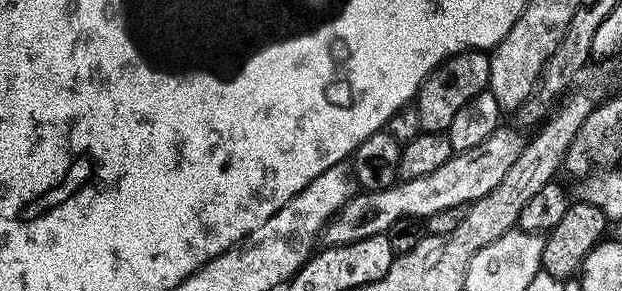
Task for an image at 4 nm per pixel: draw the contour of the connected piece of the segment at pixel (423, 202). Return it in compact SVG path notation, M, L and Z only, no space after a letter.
M499 126L478 146L452 155L444 165L438 166L438 170L434 170L434 174L400 180L388 188L373 192L357 191L324 227L323 243L329 248L346 246L362 238L383 236L390 226L394 226L394 222L407 216L425 218L448 212L451 208L463 209L469 202L490 194L490 190L494 190L494 186L506 178L506 170L518 162L518 154L522 154L525 143L525 137L520 137L514 129Z

